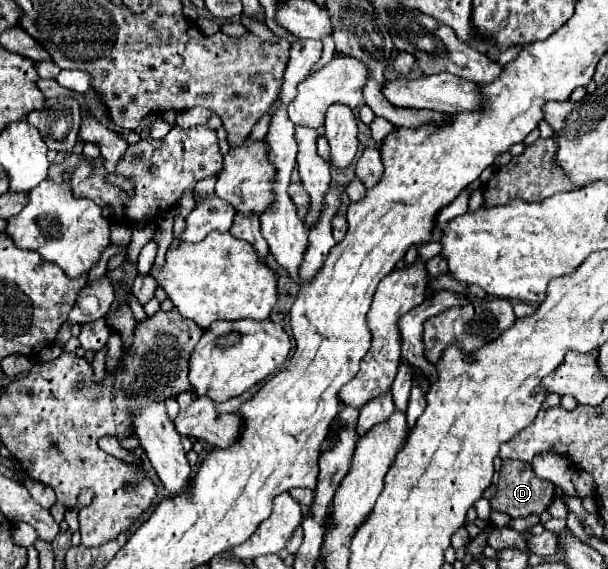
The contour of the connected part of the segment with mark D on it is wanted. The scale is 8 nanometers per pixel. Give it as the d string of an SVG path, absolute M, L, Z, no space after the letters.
M503 460L497 484L497 496L491 508L511 518L541 514L555 498L555 484L535 476L531 464L521 460Z

